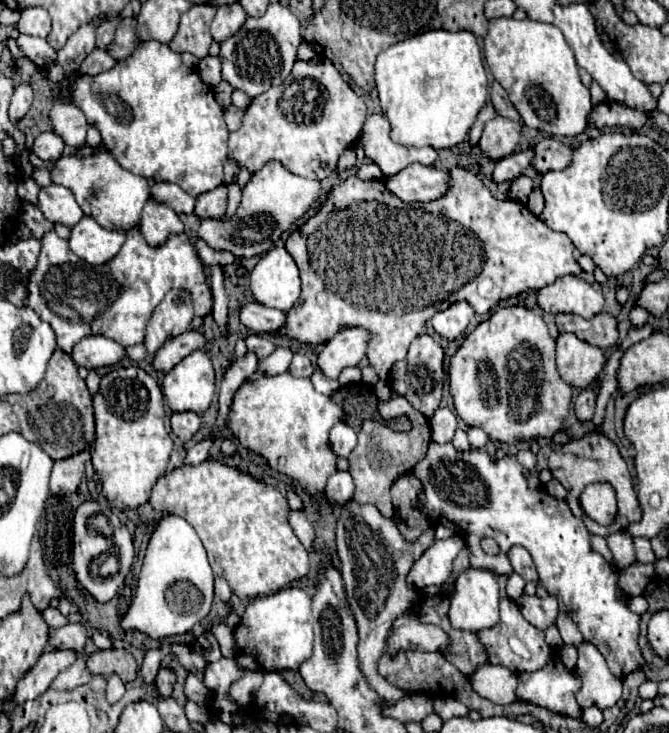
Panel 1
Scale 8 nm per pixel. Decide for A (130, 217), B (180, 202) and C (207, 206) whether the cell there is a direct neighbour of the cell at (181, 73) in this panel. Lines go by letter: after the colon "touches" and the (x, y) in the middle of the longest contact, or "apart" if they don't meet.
A: touches (120, 165)
B: touches (179, 186)
C: touches (210, 190)

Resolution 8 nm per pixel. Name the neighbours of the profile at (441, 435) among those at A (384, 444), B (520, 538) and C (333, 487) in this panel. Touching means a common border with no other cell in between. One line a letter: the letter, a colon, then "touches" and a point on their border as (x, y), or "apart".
A: touches (430, 429)
B: touches (440, 443)
C: apart

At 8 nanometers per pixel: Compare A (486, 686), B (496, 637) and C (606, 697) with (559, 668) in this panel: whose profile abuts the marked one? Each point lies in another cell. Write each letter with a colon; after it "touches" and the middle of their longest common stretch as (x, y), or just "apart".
A: touches (516, 687)
B: touches (537, 669)
C: touches (578, 690)

